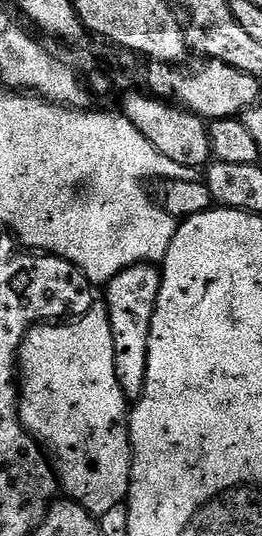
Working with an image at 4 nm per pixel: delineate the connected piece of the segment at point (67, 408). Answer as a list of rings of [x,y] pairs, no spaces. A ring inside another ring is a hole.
[[[96,304],[86,314],[73,320],[31,326],[18,349],[16,370],[20,375],[18,418],[31,438],[47,451],[54,450],[52,462],[61,489],[62,486],[66,489],[65,497],[83,506],[91,516],[101,516],[108,512],[108,508],[119,505],[127,491],[130,475],[130,444],[126,440],[118,442],[117,434],[118,421],[121,418],[123,421],[128,414],[128,394],[116,376],[112,324],[105,305]]]

